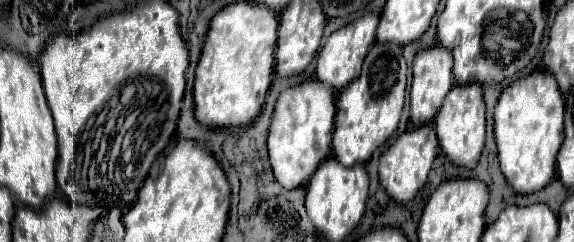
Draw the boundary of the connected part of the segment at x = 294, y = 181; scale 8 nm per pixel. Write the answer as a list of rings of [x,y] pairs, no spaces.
[[[307,80],[297,86],[283,90],[277,98],[267,148],[269,160],[275,172],[275,180],[285,188],[305,186],[311,178],[313,170],[331,154],[331,138],[333,138],[333,118],[335,118],[335,94],[329,84],[321,80]]]

